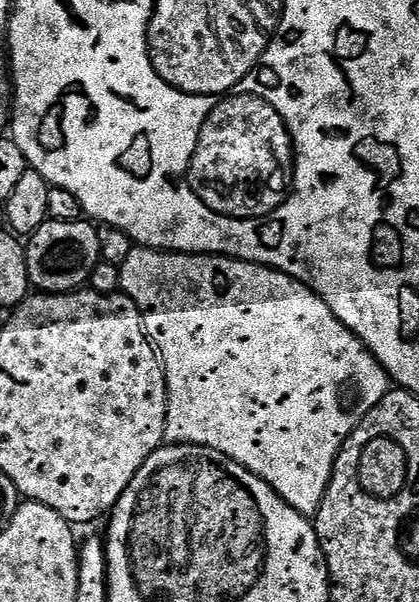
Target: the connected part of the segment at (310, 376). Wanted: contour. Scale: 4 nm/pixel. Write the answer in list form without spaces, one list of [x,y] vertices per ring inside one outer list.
[[[134,246],[131,254],[127,254],[127,262],[120,266],[121,285],[120,291],[130,296],[135,306],[141,311],[145,323],[145,335],[153,342],[158,356],[165,365],[165,381],[169,391],[167,402],[167,418],[165,419],[165,439],[174,444],[198,444],[207,446],[211,450],[219,450],[227,454],[235,462],[247,466],[263,482],[267,482],[295,510],[304,516],[316,517],[329,479],[333,473],[333,463],[341,452],[341,446],[346,438],[353,433],[355,419],[345,409],[345,400],[341,397],[341,387],[350,384],[357,388],[366,409],[373,408],[391,390],[391,381],[385,372],[384,366],[369,353],[369,347],[303,282],[291,278],[274,268],[262,264],[252,264],[246,260],[234,260],[223,256],[210,256],[208,254],[190,254],[188,252],[167,252],[159,248],[146,248]]]

